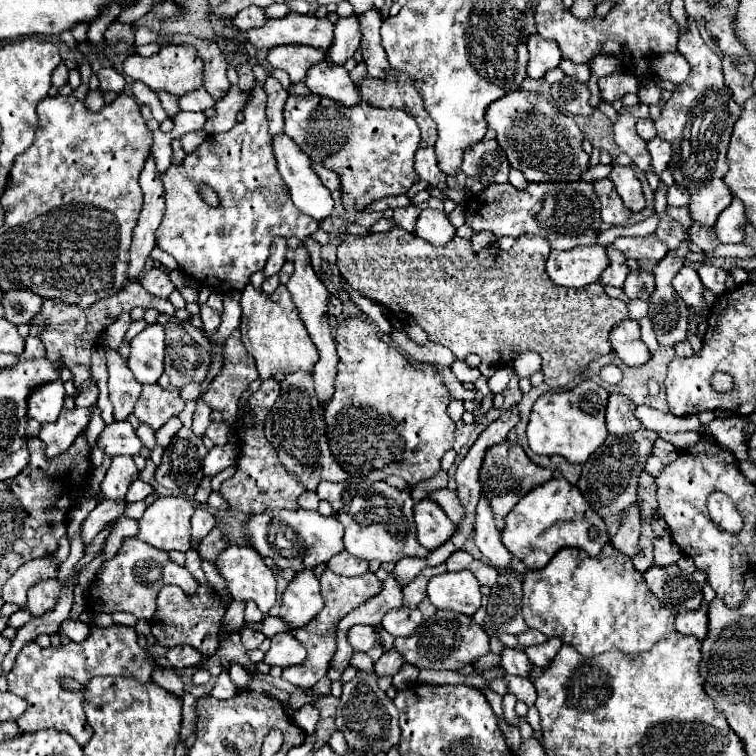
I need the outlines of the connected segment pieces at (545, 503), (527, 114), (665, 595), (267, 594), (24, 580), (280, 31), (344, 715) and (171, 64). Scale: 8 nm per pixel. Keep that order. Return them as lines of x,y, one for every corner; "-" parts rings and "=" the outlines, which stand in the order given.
554,477
522,497
506,517
502,531
504,547
528,569
542,569
554,557
554,553
564,547
578,547
596,557
608,541
610,537
606,533
604,519
590,509
580,489
570,485
564,477
=
512,91
494,101
486,111
488,129
494,129
510,165
520,169
532,183
580,181
588,171
590,155
582,149
582,133
576,121
558,113
542,95
530,91
=
678,565
666,567
650,567
646,573
648,589
668,607
678,611
700,609
702,605
702,589
694,581
692,575
686,575
=
230,545
222,553
218,553
214,565
220,571
220,575
226,579
228,593
232,595
234,601
242,601
242,603
254,601
262,613
268,613
272,609
272,605
276,603
276,579
254,547
=
54,557
28,561
4,585
4,591
2,591
4,601
24,607
26,605
26,591
44,579
56,579
58,567
60,567
60,563
=
288,13
280,19
270,19
262,27
248,29
248,39
256,49
272,49
278,45
310,45
316,49
330,49
334,41
334,23
316,19
314,15
=
358,671
358,675
344,683
344,691
338,703
336,727
344,733
348,743
348,751
362,751
366,755
388,753
394,745
400,743
400,725
398,725
398,709
392,699
378,687
378,677
=
166,45
156,55
150,55
150,57
132,53
124,61
124,73
136,81
146,83
152,91
164,89
176,97
182,97
190,91
196,91
202,85
202,59
198,57
198,51
194,45

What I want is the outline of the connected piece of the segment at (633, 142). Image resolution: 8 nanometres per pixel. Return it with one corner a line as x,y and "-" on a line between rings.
646,105
622,107
618,113
618,121
614,125
614,141
622,151
628,153
628,157
634,161
638,169
648,173
652,169
650,169
650,155
646,149
646,141
640,139
636,133
636,121
642,117
650,117

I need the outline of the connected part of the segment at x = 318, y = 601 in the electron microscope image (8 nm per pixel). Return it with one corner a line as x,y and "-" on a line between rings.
306,569
296,573
296,577
292,579
292,583
282,595
278,617
290,629
298,629
310,623
320,609
322,609
322,595
320,595
320,583
314,571

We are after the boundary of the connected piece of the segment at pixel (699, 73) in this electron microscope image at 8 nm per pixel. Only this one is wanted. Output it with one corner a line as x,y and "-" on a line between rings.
688,17
688,33
680,33
680,43
678,43
678,51
686,57
686,61
690,63
690,75
684,83
676,85
672,97
666,101
660,119
654,121
658,137
666,139
672,149
674,149
674,157
670,159
670,173
676,181
676,185
684,191
690,193
690,203
688,203
688,215
694,223
700,223
708,233
712,233
714,223
718,219
718,215
732,203
732,195
728,191
728,187
722,183
722,177
728,171
726,165
726,151
728,151
728,141
732,135
732,127
742,111
742,107
734,101
730,89
724,85
724,77
722,77
722,61
720,57
700,39
698,35
698,27
696,21
692,17

